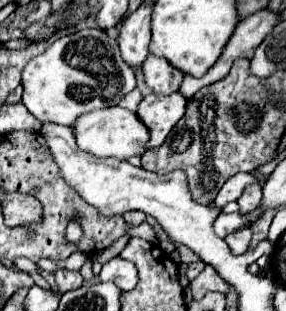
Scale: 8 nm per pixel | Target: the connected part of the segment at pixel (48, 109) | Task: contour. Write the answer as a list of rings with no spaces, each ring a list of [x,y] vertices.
[[[85,28],[85,30],[77,30],[71,36],[59,38],[43,54],[33,58],[23,70],[21,84],[25,86],[23,104],[33,116],[37,116],[41,122],[57,122],[57,124],[73,126],[79,116],[91,110],[117,106],[121,98],[127,96],[135,88],[135,72],[123,60],[117,40],[109,38],[101,28]]]

